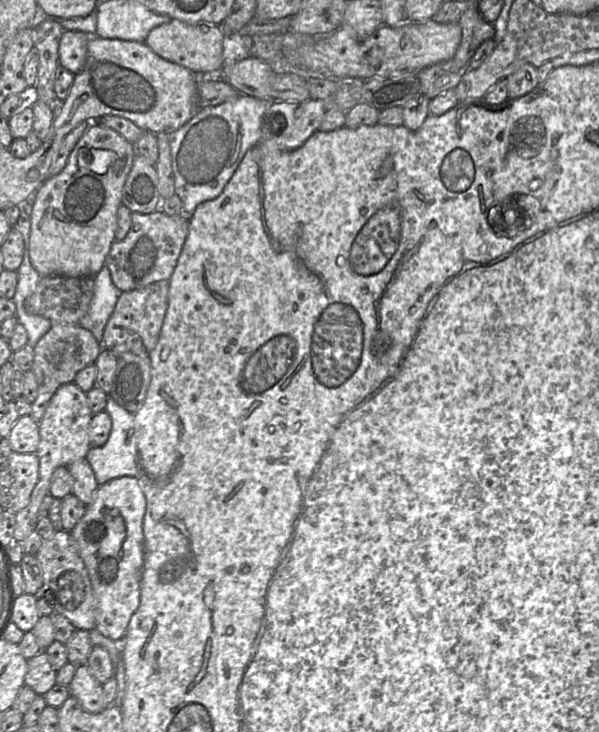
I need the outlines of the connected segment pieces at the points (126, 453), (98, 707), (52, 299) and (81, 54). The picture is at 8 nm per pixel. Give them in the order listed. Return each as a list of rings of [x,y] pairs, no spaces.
[[[108,396],[105,411],[110,415],[112,427],[106,443],[101,447],[91,447],[86,459],[99,485],[123,476],[137,476],[134,447],[134,414],[126,411]]]
[[[86,664],[76,666],[76,671],[68,686],[70,696],[75,697],[90,713],[99,713],[109,706],[104,700],[103,684],[92,675]]]
[[[41,276],[35,291],[25,299],[28,314],[50,321],[49,331],[34,347],[32,371],[38,383],[38,394],[31,407],[32,418],[39,422],[58,388],[73,382],[77,373],[95,363],[103,349],[94,335],[80,325],[94,294],[94,277]]]
[[[72,30],[64,31],[59,43],[60,65],[76,75],[83,68],[85,64],[86,57],[87,57],[87,44],[91,36],[96,36],[96,35],[89,35],[82,31],[72,31]]]

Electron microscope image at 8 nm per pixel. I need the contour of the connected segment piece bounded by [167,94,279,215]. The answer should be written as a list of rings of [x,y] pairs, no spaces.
[[[240,94],[236,99],[228,100],[215,106],[199,108],[196,114],[186,124],[184,124],[183,126],[174,131],[167,132],[171,150],[174,189],[175,189],[175,194],[179,196],[182,202],[182,214],[187,214],[187,215],[193,214],[193,212],[195,211],[196,207],[199,204],[208,200],[212,200],[221,194],[224,187],[226,186],[226,184],[232,177],[233,173],[237,169],[238,165],[240,164],[241,160],[243,159],[247,150],[261,140],[261,118],[266,112],[268,105],[270,104],[271,101],[279,101],[279,100],[261,100],[252,96]]]

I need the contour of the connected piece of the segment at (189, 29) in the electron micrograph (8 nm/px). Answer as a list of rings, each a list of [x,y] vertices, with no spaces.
[[[171,19],[170,22],[153,28],[145,44],[160,57],[186,67],[197,75],[215,75],[223,67],[224,36],[221,26],[214,23],[187,23]]]

